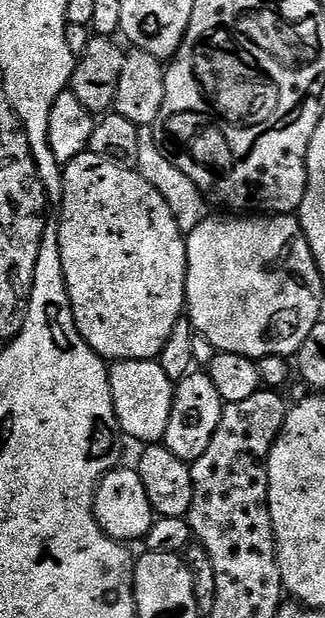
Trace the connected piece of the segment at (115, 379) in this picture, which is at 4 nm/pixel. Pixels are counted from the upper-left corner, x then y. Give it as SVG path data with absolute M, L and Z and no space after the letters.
M122 359L113 362L108 367L108 380L112 386L112 400L116 416L120 422L121 432L132 439L137 439L140 445L156 445L163 440L166 429L170 425L172 412L172 397L174 394L174 381L166 377L166 369L158 361L150 359Z

